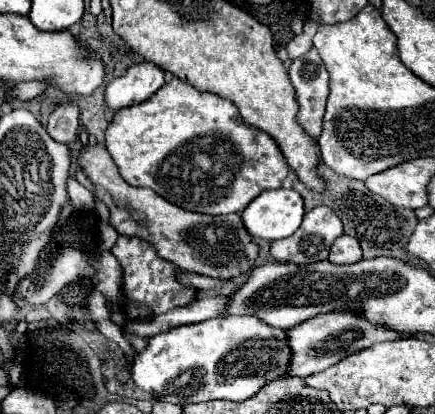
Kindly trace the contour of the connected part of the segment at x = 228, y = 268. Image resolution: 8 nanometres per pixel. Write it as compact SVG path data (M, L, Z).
M103 144L83 146L75 166L83 170L93 182L93 196L109 208L109 224L117 230L117 234L141 238L149 242L163 260L173 262L181 270L205 274L209 278L227 280L233 276L241 276L253 268L253 262L259 254L259 246L253 242L253 236L243 226L239 214L209 216L189 212L165 202L149 188L125 184Z

